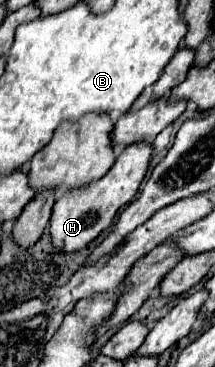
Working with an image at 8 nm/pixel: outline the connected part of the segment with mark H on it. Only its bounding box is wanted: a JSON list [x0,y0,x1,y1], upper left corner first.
[50,143,152,253]

